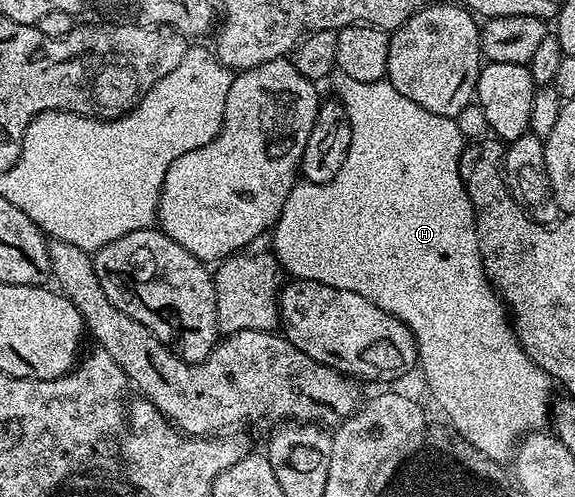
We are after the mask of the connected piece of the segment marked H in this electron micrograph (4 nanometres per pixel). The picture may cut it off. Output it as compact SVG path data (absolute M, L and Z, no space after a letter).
M344 76L338 79L333 86L334 92L337 93L334 95L336 101L345 105L351 124L351 144L347 148L343 168L339 168L339 172L330 182L315 184L302 181L294 185L293 190L287 196L285 207L281 209L281 214L277 217L277 224L271 231L272 253L281 263L282 271L286 275L294 279L306 278L315 280L319 284L331 284L331 288L347 288L347 292L359 292L359 296L371 300L376 306L388 310L399 321L404 322L417 341L419 370L425 373L425 382L429 385L434 400L441 405L441 410L449 417L450 424L458 430L455 430L456 433L479 452L483 452L484 456L490 457L495 462L508 463L515 447L526 434L546 429L551 418L551 397L549 398L551 379L543 368L539 368L529 358L528 352L521 346L501 295L493 289L493 283L485 275L485 259L481 253L477 235L477 218L473 214L473 205L465 191L465 181L462 180L459 172L459 160L463 149L461 129L457 127L456 118L427 112L427 108L415 104L415 100L407 100L407 96L403 96L403 92L396 90L387 80L364 82Z

